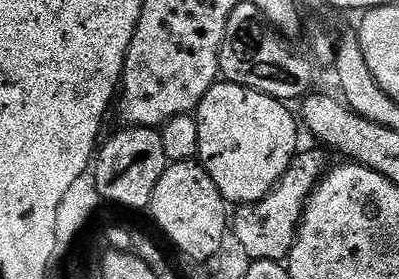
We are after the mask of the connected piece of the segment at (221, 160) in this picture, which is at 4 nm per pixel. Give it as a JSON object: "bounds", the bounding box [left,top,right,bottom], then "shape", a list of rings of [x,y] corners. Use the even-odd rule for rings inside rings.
{"bounds":[196,79,300,206],"shape":[[[225,79],[214,84],[208,95],[204,95],[204,99],[199,103],[196,110],[200,131],[197,160],[206,168],[208,175],[212,175],[212,183],[216,183],[220,195],[231,206],[255,205],[268,195],[268,191],[272,191],[272,187],[276,187],[284,171],[288,171],[295,153],[300,149],[300,144],[298,145],[300,125],[295,114],[294,117],[290,114],[290,109],[289,104],[274,97]]]}

